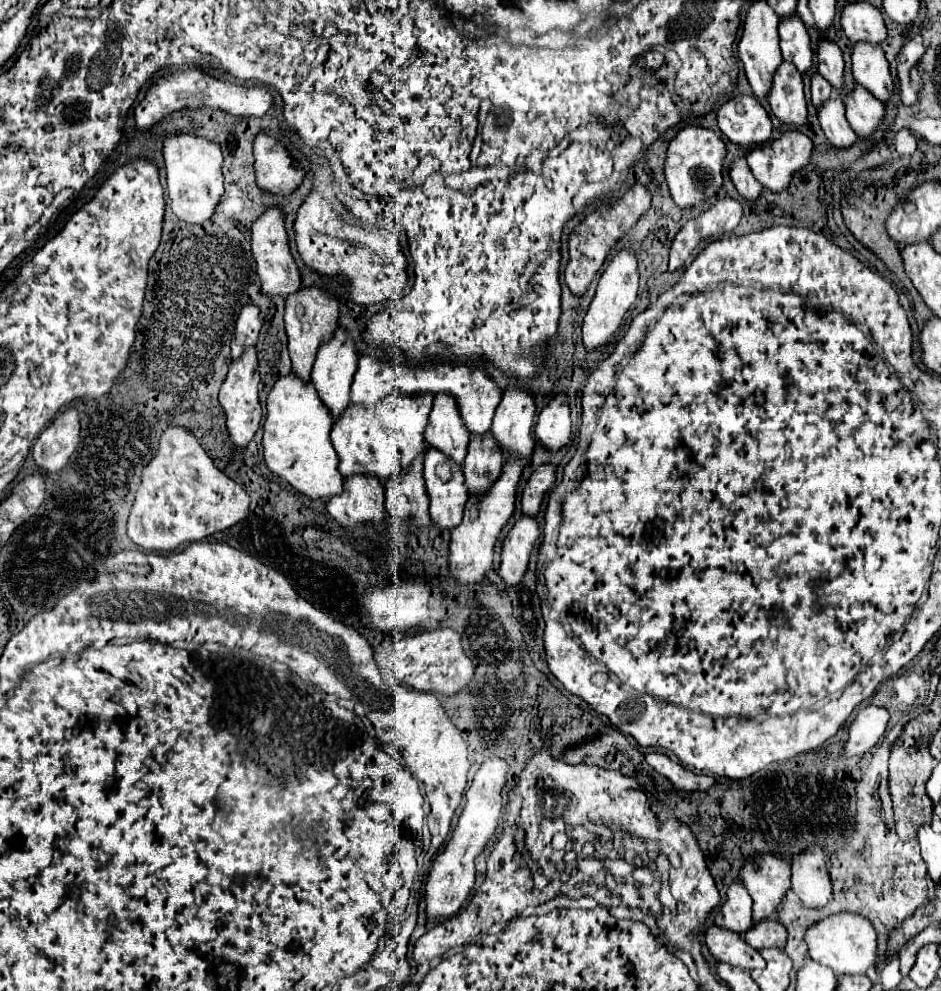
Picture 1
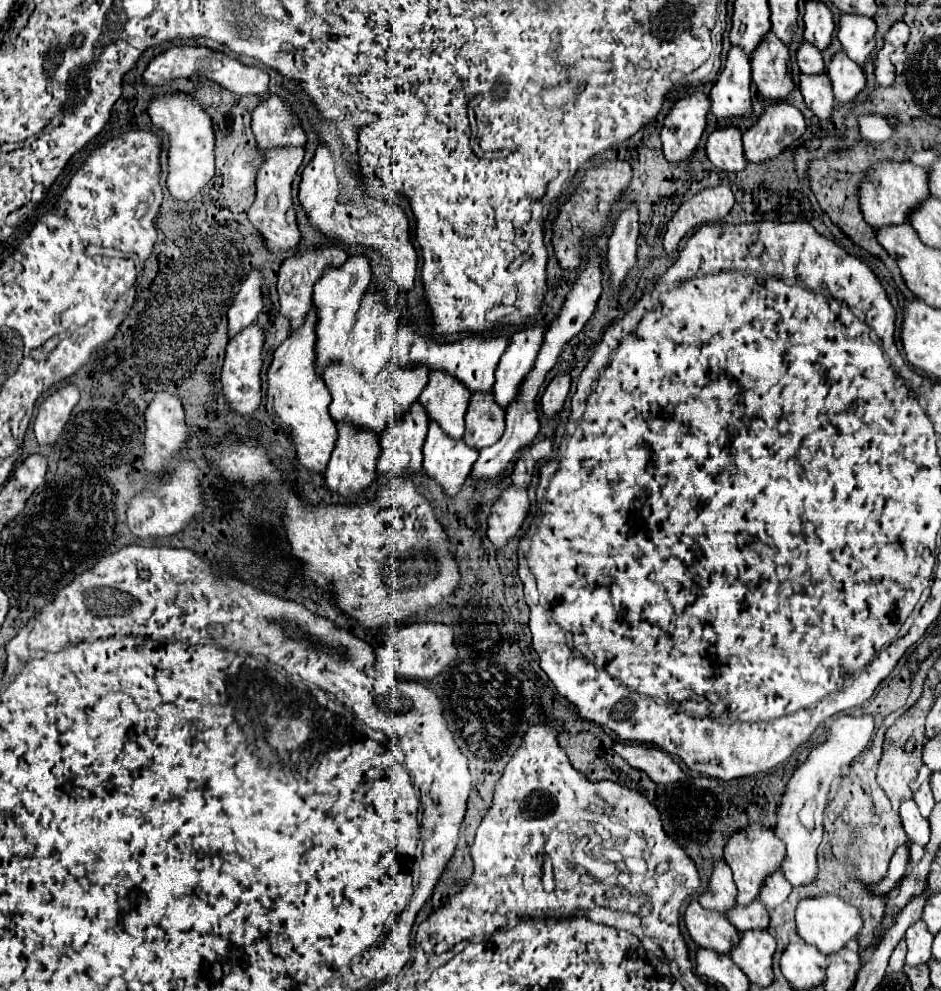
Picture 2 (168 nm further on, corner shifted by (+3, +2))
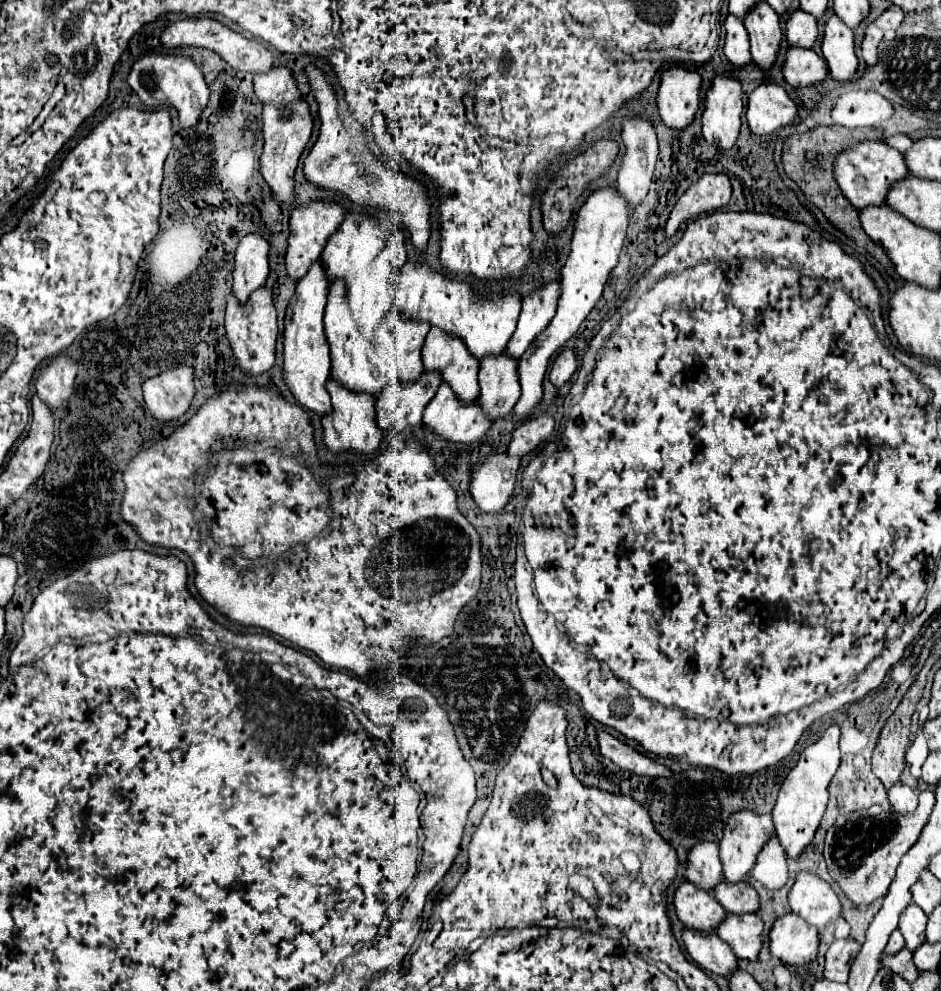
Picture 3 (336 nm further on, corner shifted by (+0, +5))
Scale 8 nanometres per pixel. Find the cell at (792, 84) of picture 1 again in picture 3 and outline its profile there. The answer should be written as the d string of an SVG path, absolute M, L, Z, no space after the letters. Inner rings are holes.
M759 1L743 19L745 29L751 39L751 55L753 61L763 69L769 71L773 65L779 43L781 43L781 27L779 15L767 5L767 1Z

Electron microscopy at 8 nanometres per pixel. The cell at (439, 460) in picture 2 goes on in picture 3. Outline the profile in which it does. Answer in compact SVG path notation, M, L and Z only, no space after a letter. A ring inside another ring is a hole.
M441 383L435 397L423 411L423 423L437 435L449 437L451 441L471 445L477 443L491 427L491 417L479 409L479 401L463 403L451 385Z

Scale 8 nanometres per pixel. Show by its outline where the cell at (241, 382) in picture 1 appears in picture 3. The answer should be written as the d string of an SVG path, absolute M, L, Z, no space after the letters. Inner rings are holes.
M269 287L255 289L247 303L239 303L237 297L231 293L227 297L227 309L225 309L225 331L227 339L231 343L231 349L237 357L237 363L243 371L261 375L263 371L271 369L275 363L275 345L277 345L277 311L273 303L273 293Z

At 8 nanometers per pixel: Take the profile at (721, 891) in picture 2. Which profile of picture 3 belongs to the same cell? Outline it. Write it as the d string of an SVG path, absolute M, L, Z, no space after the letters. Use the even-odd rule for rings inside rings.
M713 841L695 843L687 853L683 877L705 891L711 891L719 881L723 881L717 843Z

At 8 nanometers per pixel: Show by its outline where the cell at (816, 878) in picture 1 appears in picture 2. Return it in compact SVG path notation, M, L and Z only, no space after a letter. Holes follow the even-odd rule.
M870 714L840 716L830 726L828 740L816 746L810 752L808 760L790 778L782 798L782 806L778 810L774 834L786 844L786 860L782 872L792 886L804 886L816 880L818 876L816 848L822 842L822 816L828 802L830 786L840 778L842 768L848 766L870 744L872 736L874 736L874 718Z

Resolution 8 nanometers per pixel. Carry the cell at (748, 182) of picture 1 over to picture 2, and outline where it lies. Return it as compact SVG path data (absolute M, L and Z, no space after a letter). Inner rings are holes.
M722 128L708 136L708 160L724 172L742 172L746 168L742 132L738 128Z

